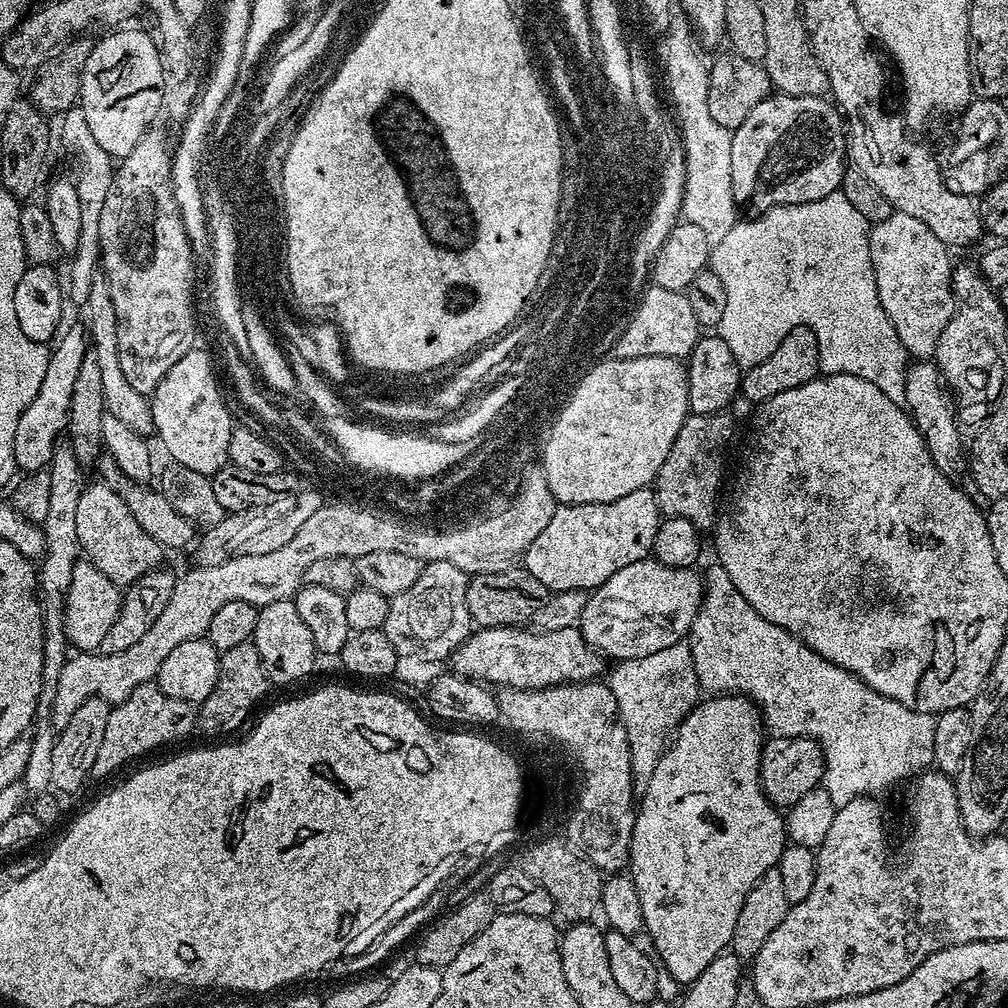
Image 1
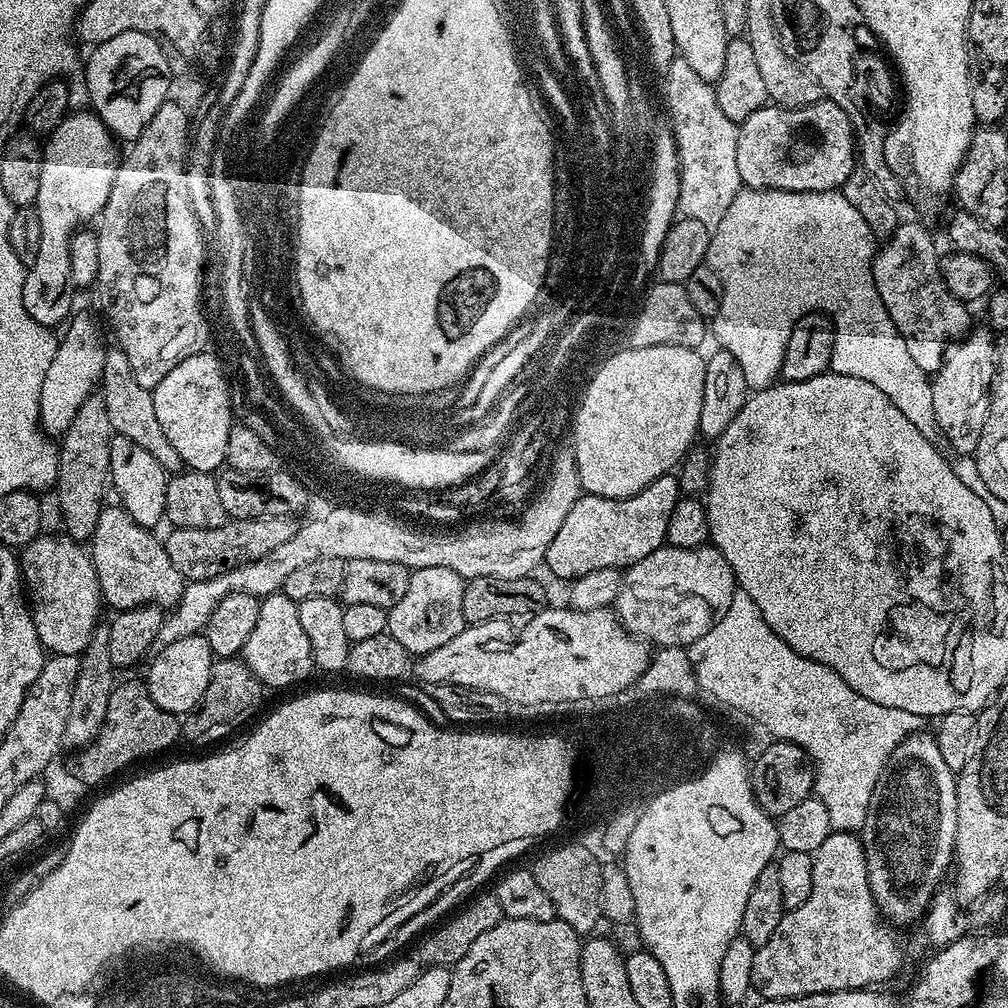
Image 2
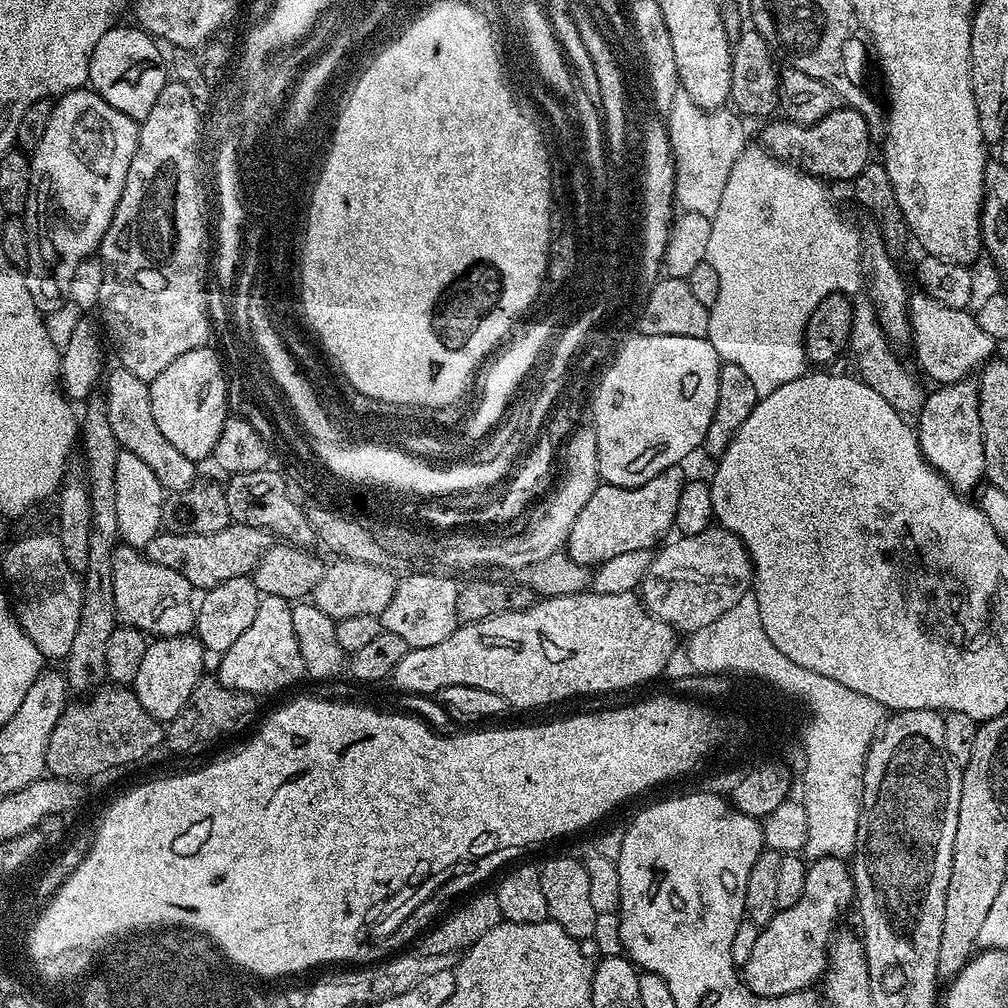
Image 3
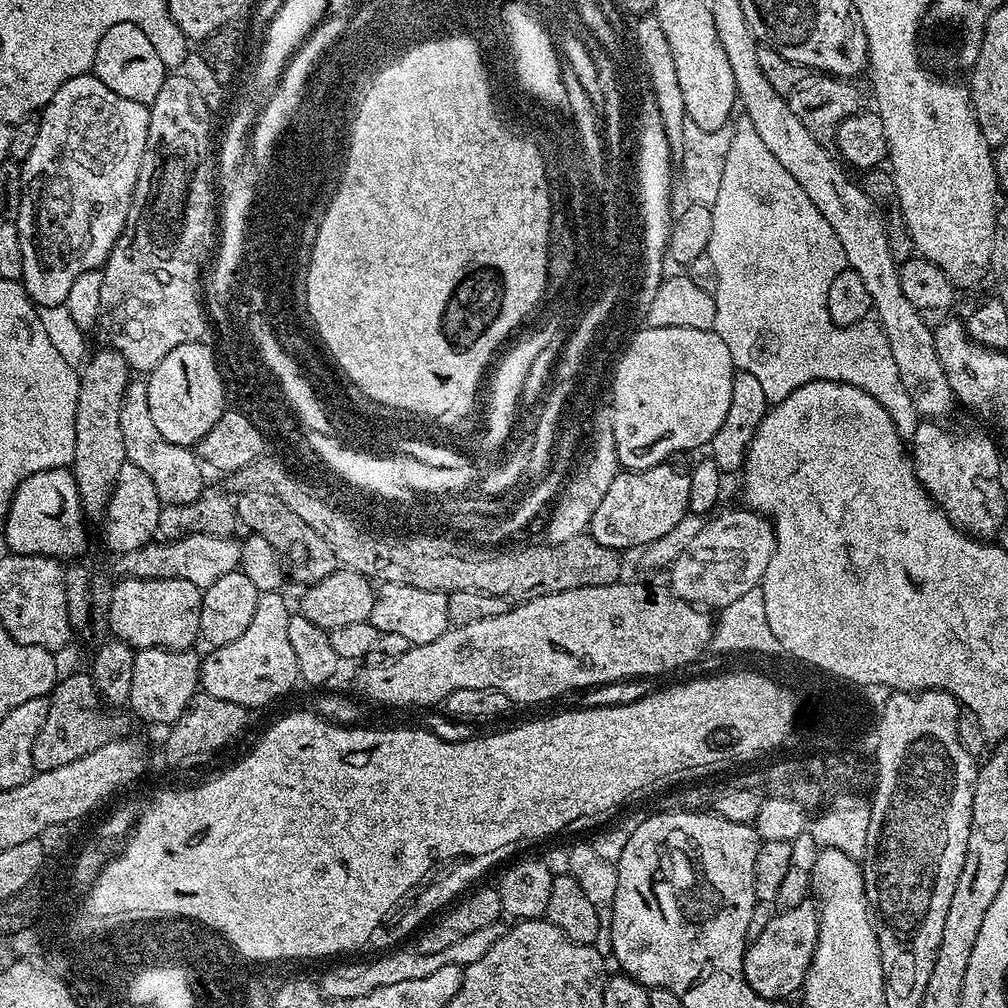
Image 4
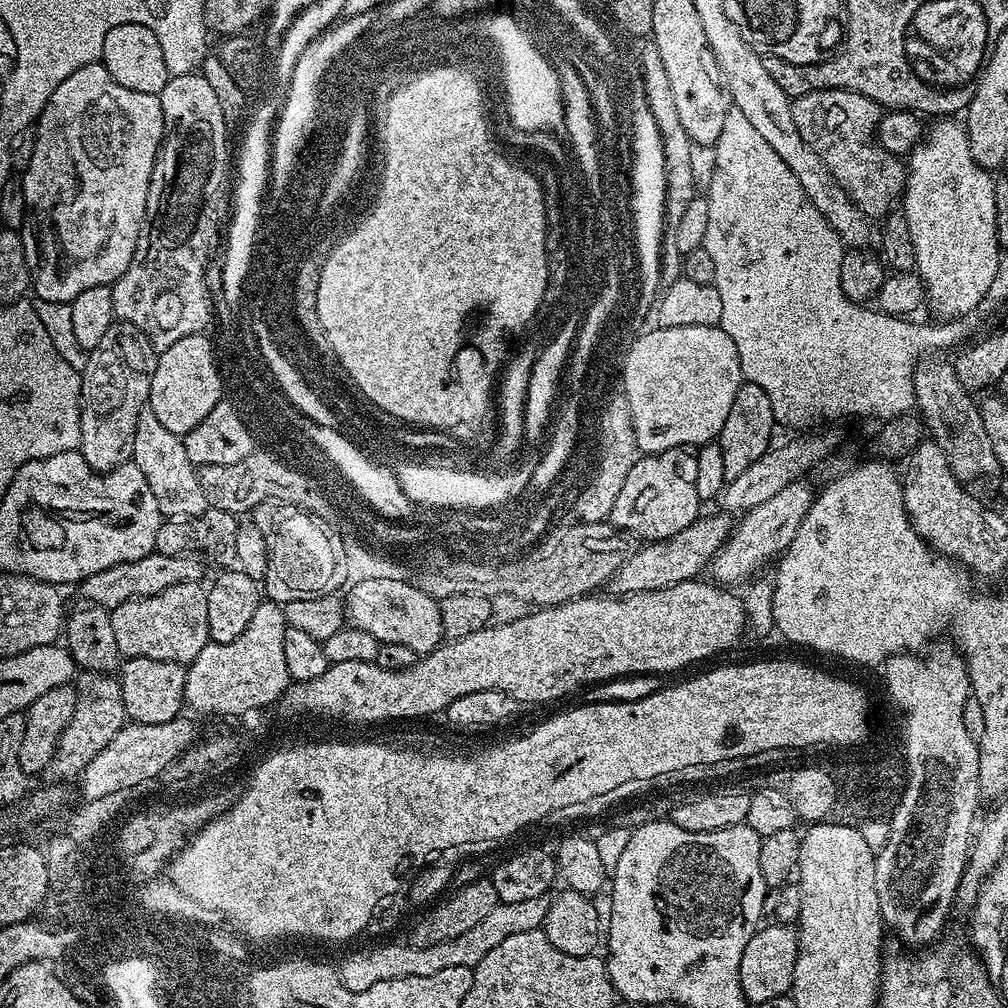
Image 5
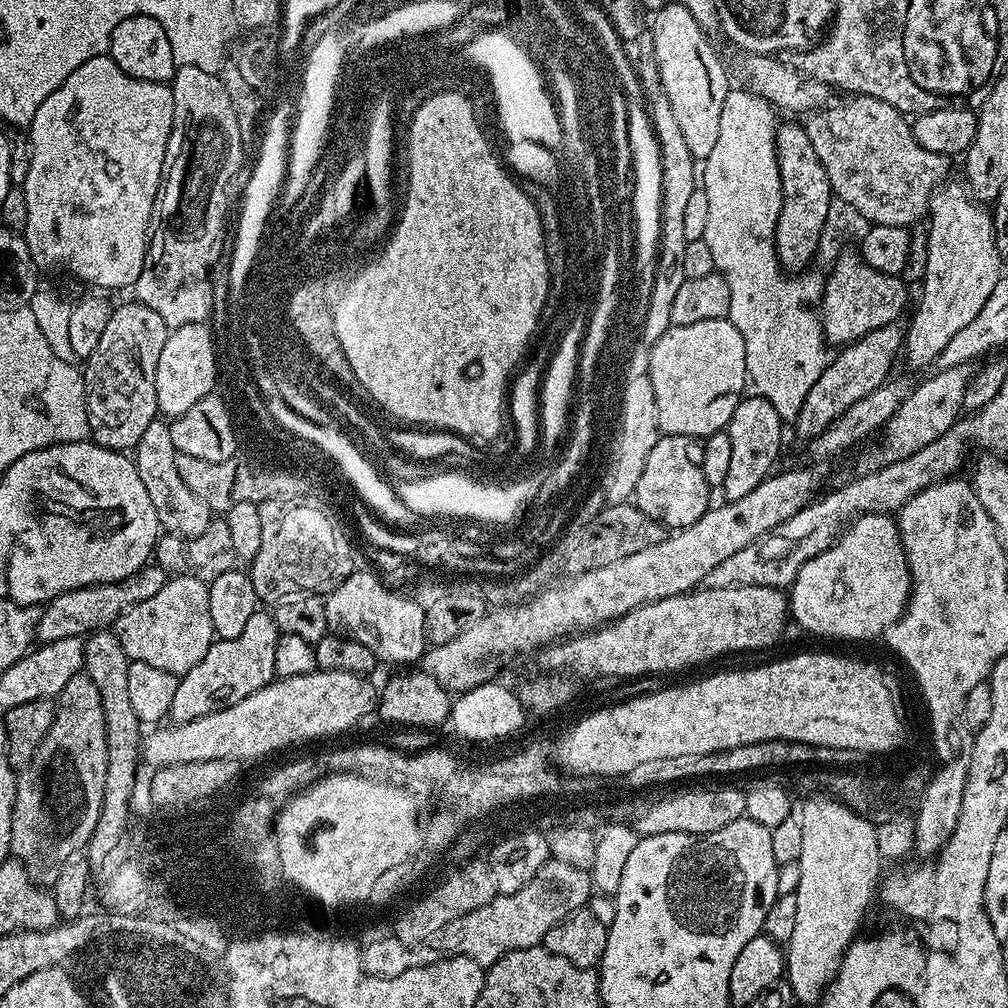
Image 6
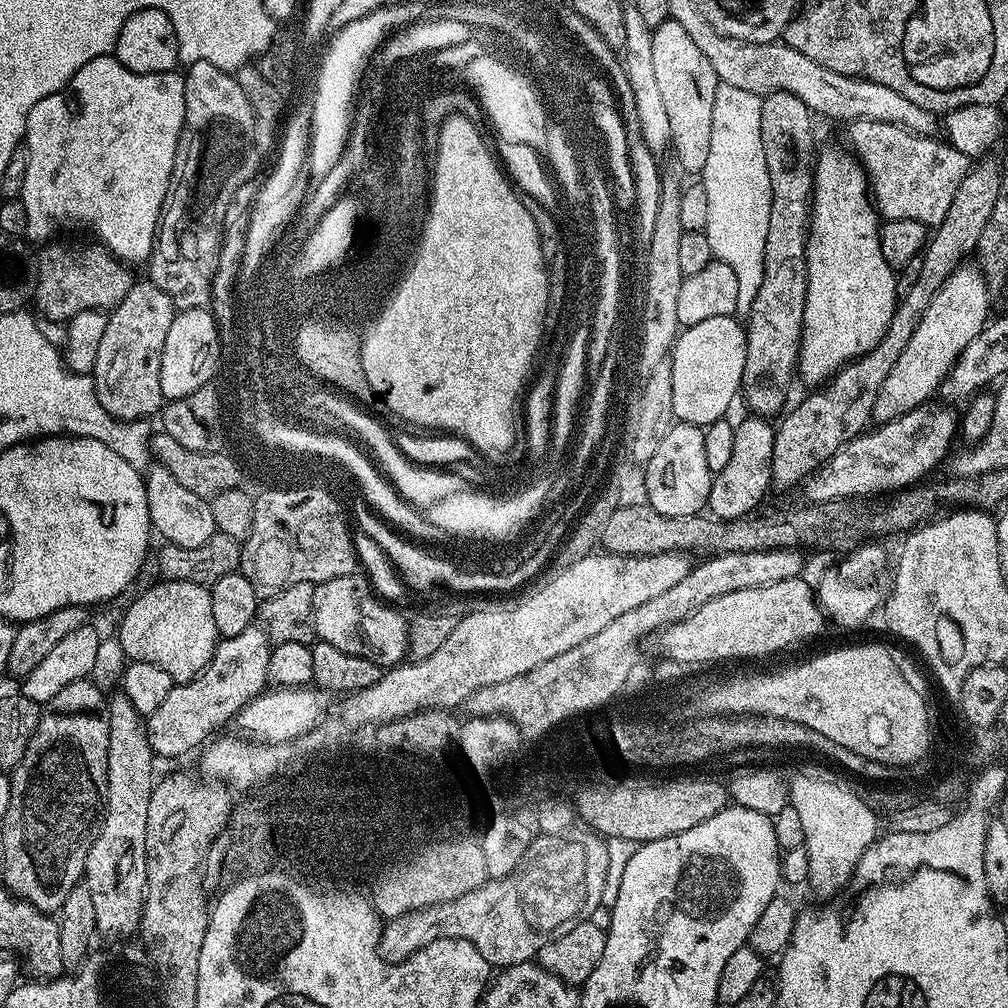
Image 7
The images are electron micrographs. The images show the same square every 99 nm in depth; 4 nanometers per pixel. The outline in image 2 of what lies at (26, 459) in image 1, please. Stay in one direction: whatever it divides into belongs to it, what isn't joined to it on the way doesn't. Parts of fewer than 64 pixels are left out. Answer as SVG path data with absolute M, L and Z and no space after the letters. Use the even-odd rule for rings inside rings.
M85 311L67 321L64 336L62 332L62 339L56 345L54 362L50 362L50 370L46 370L40 399L40 427L49 437L64 435L70 422L74 422L74 414L78 414L78 406L97 391L102 378L109 345L104 344L104 332L92 315L91 311Z

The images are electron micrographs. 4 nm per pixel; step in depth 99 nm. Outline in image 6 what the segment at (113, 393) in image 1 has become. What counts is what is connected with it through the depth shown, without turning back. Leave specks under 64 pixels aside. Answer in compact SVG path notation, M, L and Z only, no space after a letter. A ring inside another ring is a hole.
M157 418L152 421L150 426L146 426L142 438L138 438L134 449L136 469L142 478L142 483L146 486L146 491L150 493L150 502L154 506L154 514L158 514L161 529L174 536L197 536L202 534L202 530L206 530L206 526L210 526L210 522L214 519L214 513L208 509L206 502L202 502L202 498L198 498L198 494L193 494L187 488L186 482L182 482L182 477L178 475L176 453L174 441L170 439L168 424L163 419Z

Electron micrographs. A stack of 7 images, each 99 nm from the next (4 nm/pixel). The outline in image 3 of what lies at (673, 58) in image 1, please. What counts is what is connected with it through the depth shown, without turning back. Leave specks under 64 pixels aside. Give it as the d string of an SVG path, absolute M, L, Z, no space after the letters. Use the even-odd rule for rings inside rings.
M683 90L676 93L674 102L666 110L666 125L675 162L675 203L681 211L702 214L708 219L718 212L726 180L730 176L734 162L748 146L743 122L745 123L735 111L727 107L703 108L698 106L698 102L694 102L694 98Z

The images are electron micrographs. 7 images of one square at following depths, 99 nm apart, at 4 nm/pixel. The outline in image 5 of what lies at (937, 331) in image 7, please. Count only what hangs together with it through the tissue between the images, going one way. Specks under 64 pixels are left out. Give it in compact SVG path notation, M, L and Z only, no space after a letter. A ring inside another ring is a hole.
M937 119L933 123L936 125L927 129L926 139L912 149L906 160L902 197L902 211L909 224L916 255L915 271L920 272L918 280L924 286L927 307L932 307L940 318L966 314L986 298L986 290L990 290L990 282L994 282L994 274L998 274L1002 255L1000 240L996 236L996 182L993 173L974 162L965 125L955 124L952 120L955 119Z

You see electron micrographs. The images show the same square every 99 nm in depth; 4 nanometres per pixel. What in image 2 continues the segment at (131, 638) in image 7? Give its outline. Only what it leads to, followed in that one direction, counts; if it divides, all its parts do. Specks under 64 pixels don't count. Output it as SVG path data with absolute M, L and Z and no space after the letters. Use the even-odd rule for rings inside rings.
M106 506L98 514L98 524L94 526L94 534L90 541L92 565L98 574L100 594L105 605L108 604L116 612L125 612L131 608L140 608L143 604L157 604L165 610L180 603L180 595L184 592L185 578L174 570L174 562L170 562L170 554L166 554L164 541L155 531L138 526L134 518L123 506Z

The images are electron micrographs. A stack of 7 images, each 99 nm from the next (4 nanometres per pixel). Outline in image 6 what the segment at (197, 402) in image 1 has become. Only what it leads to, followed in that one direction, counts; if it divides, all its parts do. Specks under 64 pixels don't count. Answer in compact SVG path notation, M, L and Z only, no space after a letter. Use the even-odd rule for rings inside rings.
M207 323L187 324L181 328L171 329L166 338L166 346L162 346L162 354L158 354L156 393L159 411L168 418L186 414L186 410L190 410L190 406L194 406L198 398L205 398L212 392L216 387L217 379L213 329Z

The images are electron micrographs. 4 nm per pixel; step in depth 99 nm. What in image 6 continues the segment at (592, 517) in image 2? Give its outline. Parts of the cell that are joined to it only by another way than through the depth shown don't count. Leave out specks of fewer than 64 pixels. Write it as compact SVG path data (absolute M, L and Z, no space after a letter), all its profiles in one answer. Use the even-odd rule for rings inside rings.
M661 435L646 457L646 466L642 466L634 497L636 508L668 530L679 530L698 522L710 507L710 489L702 474L703 449L703 443L695 436Z

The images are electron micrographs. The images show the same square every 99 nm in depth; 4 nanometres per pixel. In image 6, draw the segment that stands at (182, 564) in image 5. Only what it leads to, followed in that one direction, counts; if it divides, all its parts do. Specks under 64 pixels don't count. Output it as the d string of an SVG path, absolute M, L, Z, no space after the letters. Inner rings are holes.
M149 562L125 580L109 584L93 584L91 588L79 588L58 594L49 603L43 605L35 639L41 645L45 645L58 642L62 638L75 636L84 638L93 632L107 629L115 625L121 614L130 610L130 606L138 606L138 602L146 602L146 598L154 598L154 594L162 590L162 586L169 578L168 573L163 572L157 564Z

